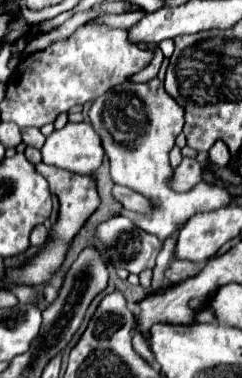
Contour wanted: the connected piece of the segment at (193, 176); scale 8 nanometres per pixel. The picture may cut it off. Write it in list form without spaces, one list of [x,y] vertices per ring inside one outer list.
[[[184,158],[182,164],[174,170],[174,176],[170,178],[170,188],[174,192],[186,192],[200,180],[202,180],[202,164],[198,164],[194,158]]]

